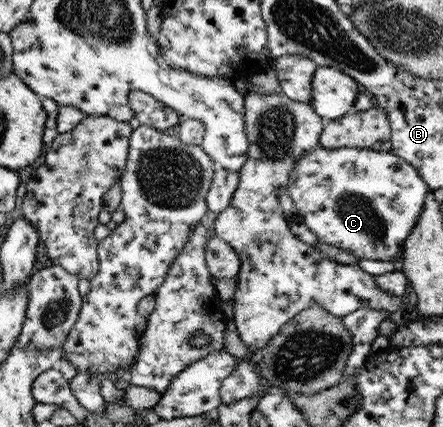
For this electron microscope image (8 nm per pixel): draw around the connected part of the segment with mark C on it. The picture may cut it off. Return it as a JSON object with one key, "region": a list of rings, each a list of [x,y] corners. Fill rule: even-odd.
{"region":[[[314,147],[292,165],[286,181],[286,194],[296,208],[295,217],[309,228],[319,242],[346,250],[358,260],[382,262],[393,262],[402,256],[406,236],[422,212],[427,190],[422,177],[405,160],[390,151],[378,152],[368,148]]]}

